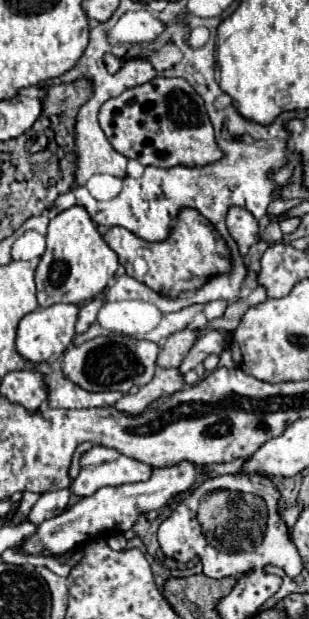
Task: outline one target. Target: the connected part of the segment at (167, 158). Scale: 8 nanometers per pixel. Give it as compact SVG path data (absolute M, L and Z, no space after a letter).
M154 77L144 85L126 89L122 95L108 99L98 117L112 147L126 159L140 161L144 167L204 167L224 157L216 143L204 99L180 77Z

